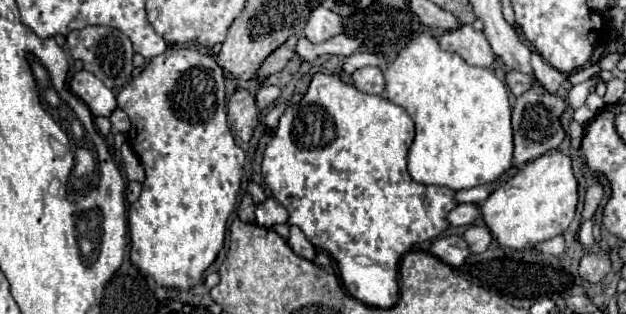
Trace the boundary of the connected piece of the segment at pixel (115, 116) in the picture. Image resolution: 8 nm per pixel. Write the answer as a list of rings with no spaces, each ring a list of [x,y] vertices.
[[[116,109],[110,115],[110,121],[112,121],[112,133],[128,133],[130,119],[128,119],[128,115],[122,109]]]

